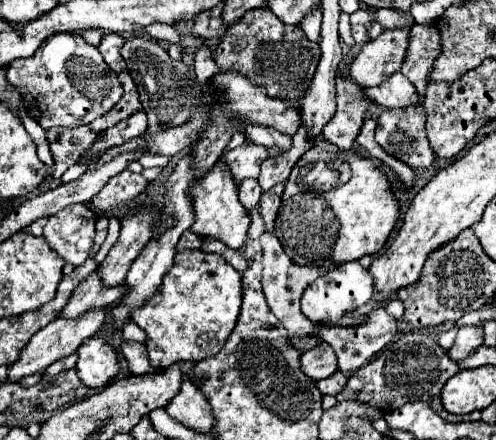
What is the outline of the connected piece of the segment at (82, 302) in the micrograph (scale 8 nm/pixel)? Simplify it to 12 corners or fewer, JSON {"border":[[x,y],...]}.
{"border":[[92,272],[74,290],[60,318],[112,306],[124,286],[100,284]]}

